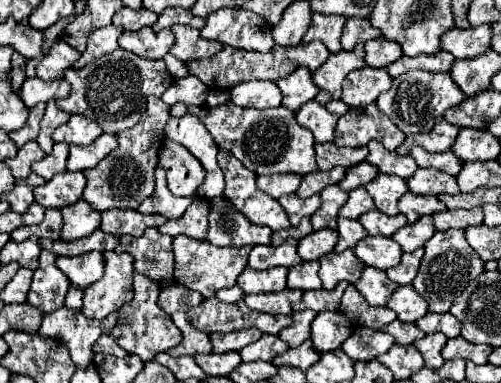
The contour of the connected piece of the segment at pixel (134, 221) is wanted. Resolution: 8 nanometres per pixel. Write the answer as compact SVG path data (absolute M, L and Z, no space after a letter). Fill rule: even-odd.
M111 209L103 213L101 229L115 237L121 237L121 235L137 237L137 235L143 235L145 229L159 227L165 221L167 219L163 215L141 215L139 211L133 211L133 209Z

